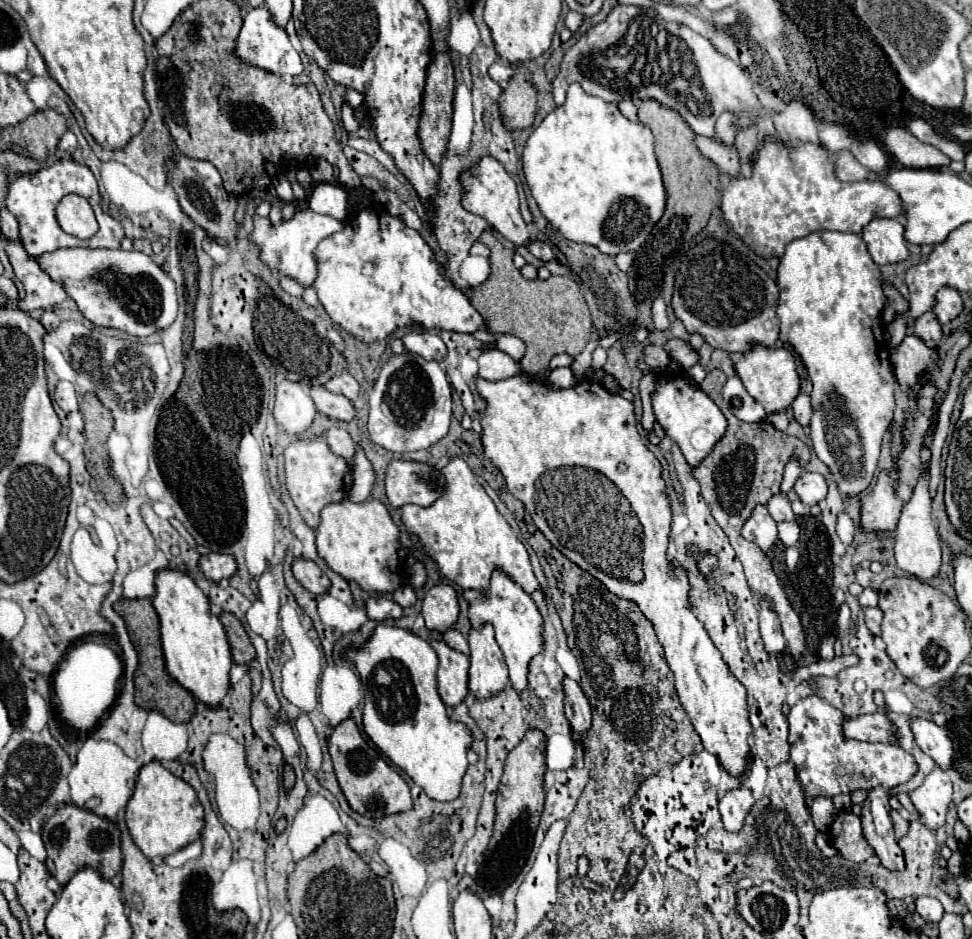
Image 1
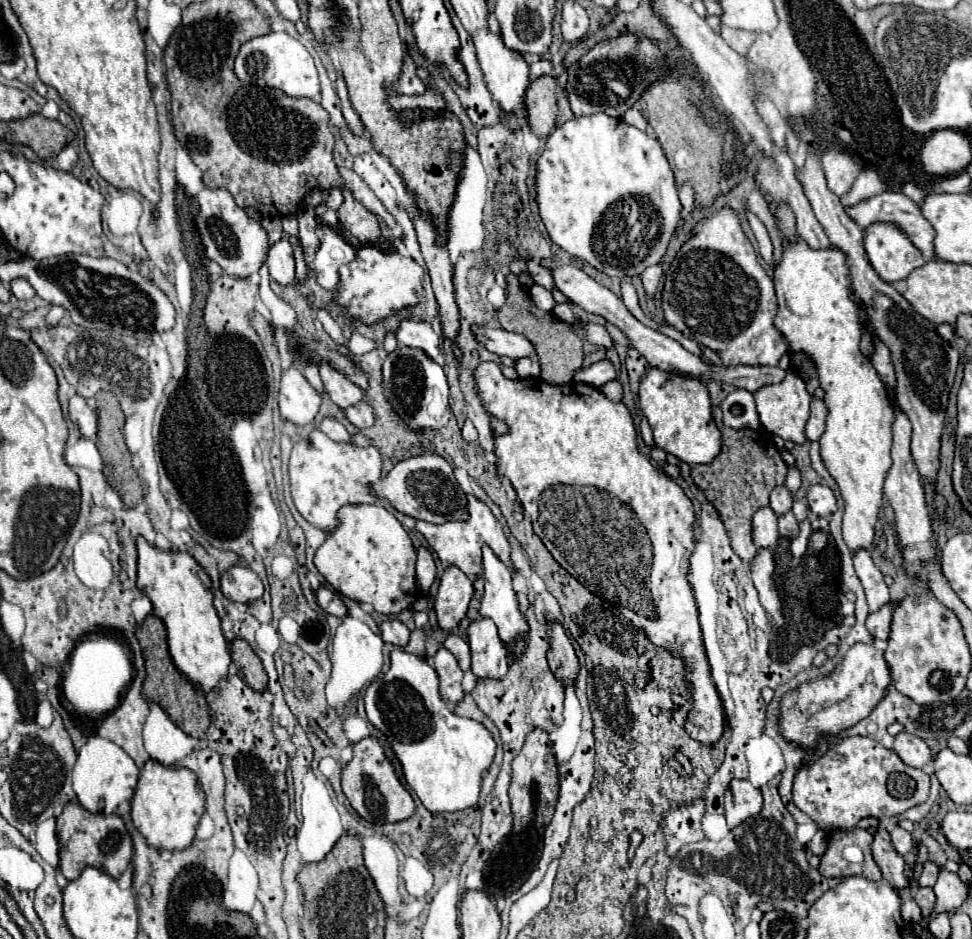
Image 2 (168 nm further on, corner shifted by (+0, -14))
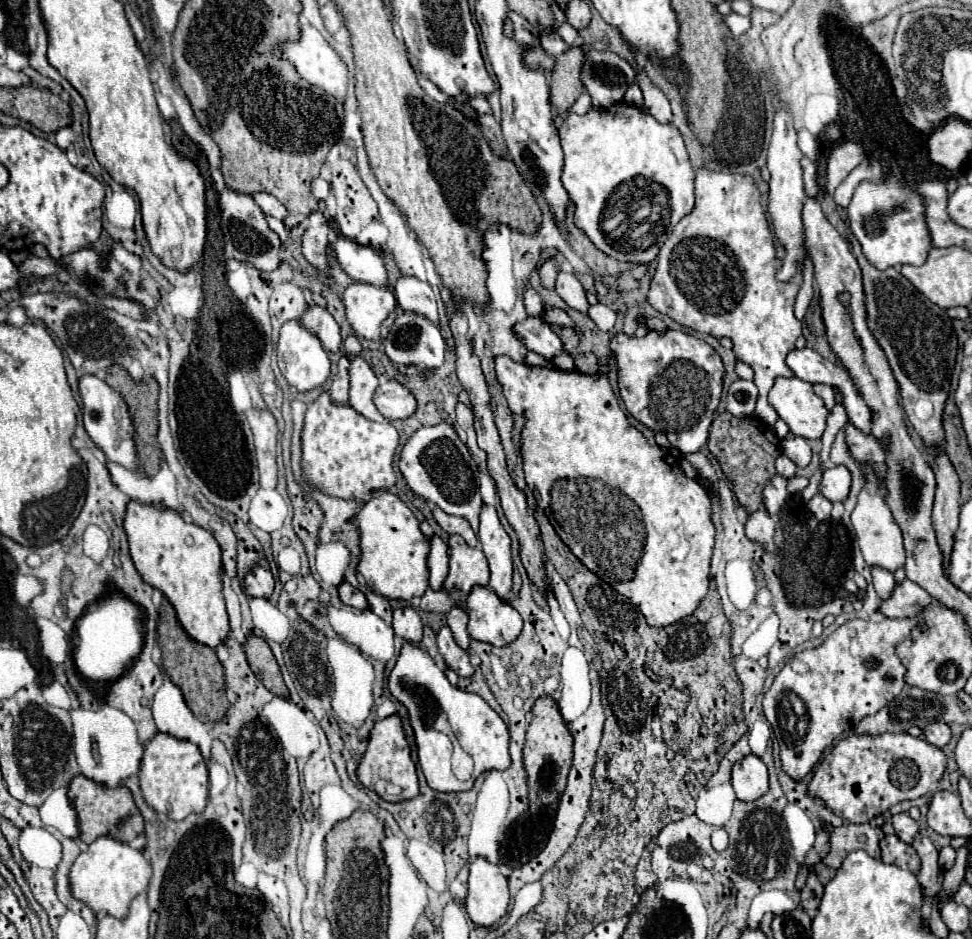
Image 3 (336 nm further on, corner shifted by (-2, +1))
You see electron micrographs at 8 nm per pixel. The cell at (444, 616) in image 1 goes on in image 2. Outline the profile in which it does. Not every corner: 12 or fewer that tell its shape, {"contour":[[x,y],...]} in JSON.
{"contour":[[447,566],[433,604],[443,630],[467,614],[473,582]]}

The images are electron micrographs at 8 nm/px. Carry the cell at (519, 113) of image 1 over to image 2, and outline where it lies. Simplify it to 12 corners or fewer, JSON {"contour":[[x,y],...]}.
{"contour":[[541,76],[525,94],[529,130],[553,132],[559,116],[557,78]]}

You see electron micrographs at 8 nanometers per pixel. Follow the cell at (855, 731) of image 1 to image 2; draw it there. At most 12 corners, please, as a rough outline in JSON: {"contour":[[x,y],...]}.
{"contour":[[897,734],[893,750],[905,764],[925,768],[931,748],[919,736]]}

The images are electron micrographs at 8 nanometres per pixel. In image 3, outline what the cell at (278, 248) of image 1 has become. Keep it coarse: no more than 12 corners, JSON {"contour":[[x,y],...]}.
{"contour":[[343,235],[333,241],[339,267],[353,279],[387,285],[381,255]]}

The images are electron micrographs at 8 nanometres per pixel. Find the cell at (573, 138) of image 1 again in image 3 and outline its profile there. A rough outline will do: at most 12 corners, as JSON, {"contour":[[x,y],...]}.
{"contour":[[617,103],[567,113],[575,227],[651,263],[693,209],[677,127]]}

